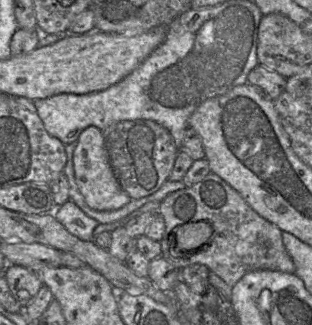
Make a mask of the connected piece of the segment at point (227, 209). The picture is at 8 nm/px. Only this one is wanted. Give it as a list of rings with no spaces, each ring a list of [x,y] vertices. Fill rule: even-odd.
[[[210,172],[203,180],[168,195],[161,203],[159,213],[165,222],[161,243],[161,256],[173,266],[184,267],[199,264],[218,275],[231,288],[247,273],[272,270],[295,274],[295,265],[282,239],[282,231],[259,216],[223,179]],[[208,222],[213,234],[208,243],[190,254],[180,253],[177,246],[177,228],[186,223]]]

